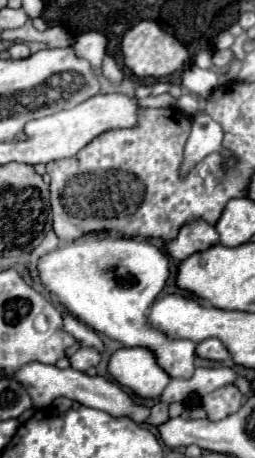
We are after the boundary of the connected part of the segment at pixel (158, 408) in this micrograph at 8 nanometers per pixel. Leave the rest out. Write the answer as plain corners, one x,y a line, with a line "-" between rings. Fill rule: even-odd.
159,400
151,408
151,414
144,423
151,426
158,426
159,424
166,422
168,419
168,405

